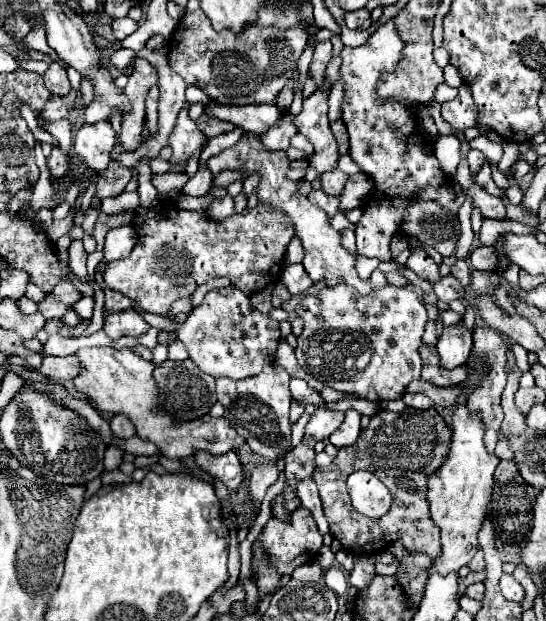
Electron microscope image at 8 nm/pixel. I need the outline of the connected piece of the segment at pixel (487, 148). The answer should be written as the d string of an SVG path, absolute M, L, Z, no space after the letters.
M479 135L468 142L471 148L481 151L488 161L498 163L503 155L502 145L490 141L485 135Z

